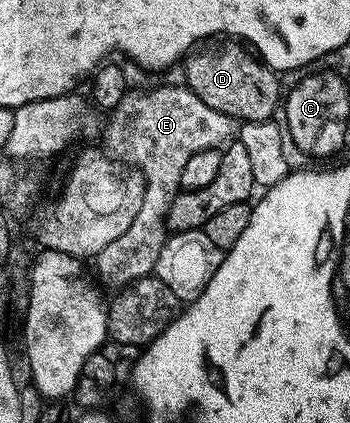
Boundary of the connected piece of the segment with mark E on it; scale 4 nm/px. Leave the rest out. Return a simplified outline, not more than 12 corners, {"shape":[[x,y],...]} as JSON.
{"shape":[[187,85],[129,89],[103,149],[144,177],[94,265],[114,290],[155,271],[183,168],[234,134]]}

